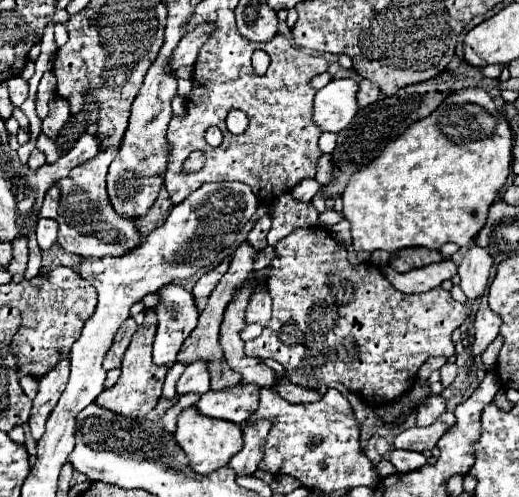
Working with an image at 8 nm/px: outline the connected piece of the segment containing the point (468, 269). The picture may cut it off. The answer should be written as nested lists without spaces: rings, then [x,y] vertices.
[[[477,244],[469,246],[469,250],[465,252],[465,256],[459,264],[461,288],[469,300],[483,296],[487,282],[489,282],[491,266],[493,266],[493,258],[485,248],[481,248]]]

